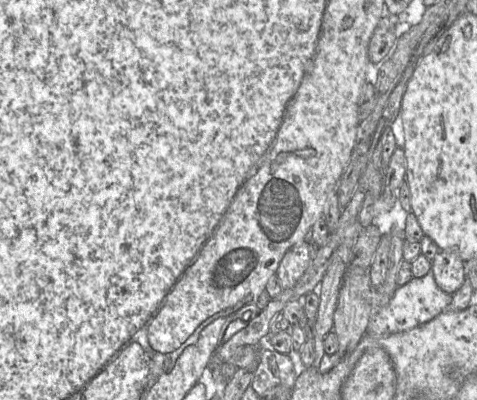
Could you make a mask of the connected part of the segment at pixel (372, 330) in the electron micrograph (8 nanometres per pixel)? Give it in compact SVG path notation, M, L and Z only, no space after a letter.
M430 270L421 278L413 277L409 282L398 286L390 302L376 309L368 323L367 335L389 335L410 330L440 315L451 303L452 295L442 291L436 284Z

